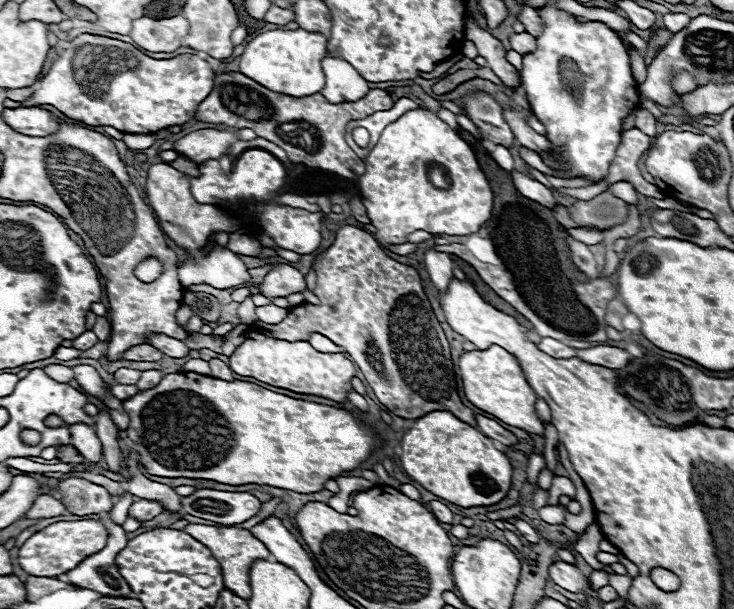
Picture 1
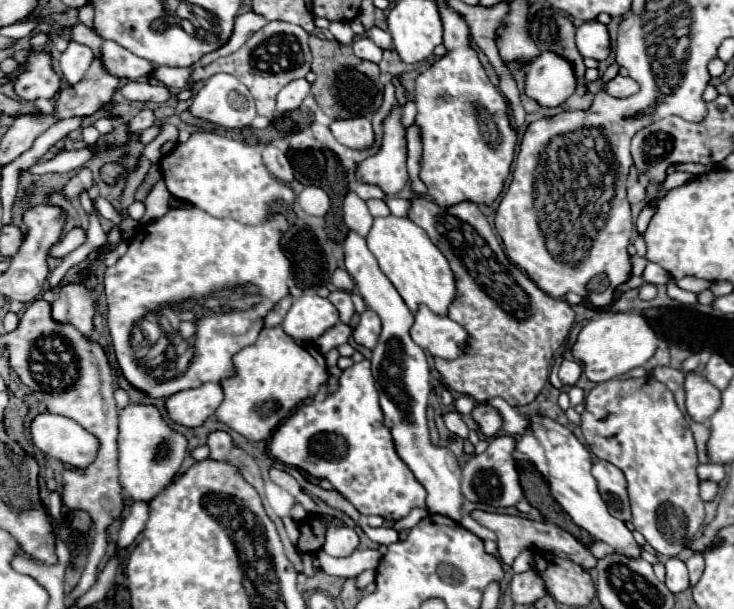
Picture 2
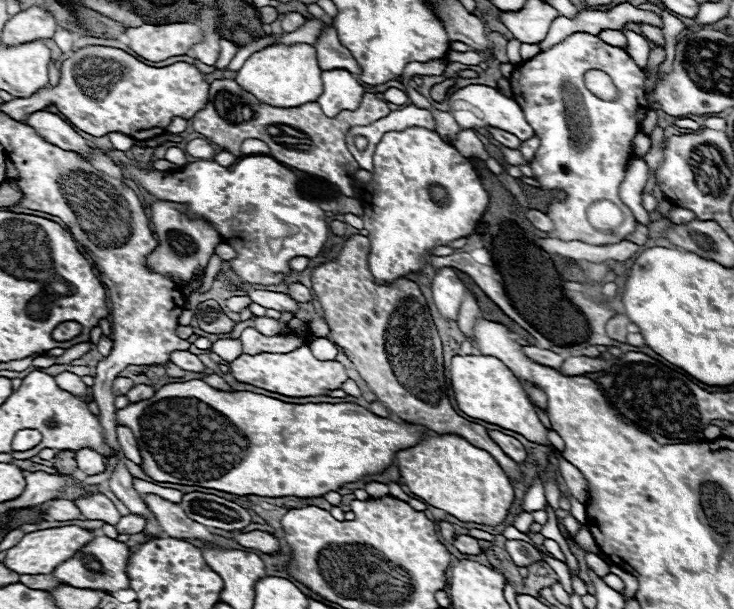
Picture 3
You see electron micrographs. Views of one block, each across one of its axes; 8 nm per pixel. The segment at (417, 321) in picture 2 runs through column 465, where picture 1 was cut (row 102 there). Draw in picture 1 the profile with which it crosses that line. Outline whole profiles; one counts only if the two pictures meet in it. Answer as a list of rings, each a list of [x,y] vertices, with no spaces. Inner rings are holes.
[[[324,58],[322,70],[326,76],[322,96],[326,96],[330,104],[360,100],[370,90],[368,82],[354,70],[354,66],[342,58]]]

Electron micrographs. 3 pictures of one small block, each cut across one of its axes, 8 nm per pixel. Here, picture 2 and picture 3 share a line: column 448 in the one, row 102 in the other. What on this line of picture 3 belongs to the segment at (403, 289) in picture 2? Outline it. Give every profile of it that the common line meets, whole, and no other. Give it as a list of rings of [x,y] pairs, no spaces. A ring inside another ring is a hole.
[[[272,44],[266,46],[258,52],[254,52],[244,66],[238,70],[236,78],[238,84],[242,84],[242,88],[246,88],[248,92],[254,92],[254,96],[258,96],[258,100],[266,102],[266,104],[274,104],[274,106],[282,106],[282,108],[294,108],[294,106],[302,106],[310,100],[318,100],[318,96],[322,94],[322,78],[320,78],[322,70],[318,64],[318,54],[316,54],[316,46],[312,44]]]

